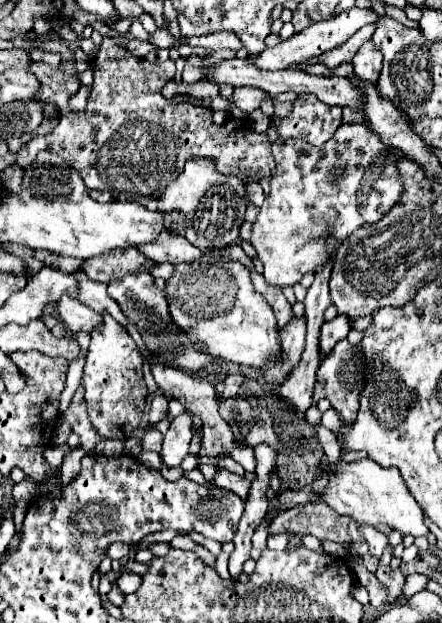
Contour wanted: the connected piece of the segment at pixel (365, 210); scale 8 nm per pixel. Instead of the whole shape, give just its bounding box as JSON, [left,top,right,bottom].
[251,125,403,289]

